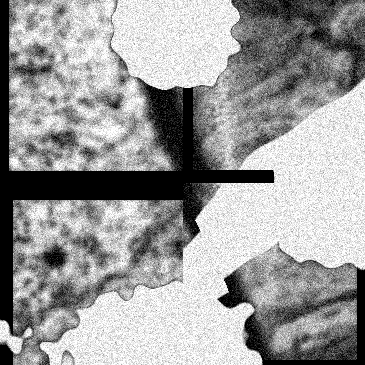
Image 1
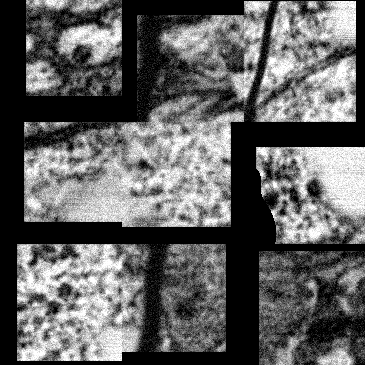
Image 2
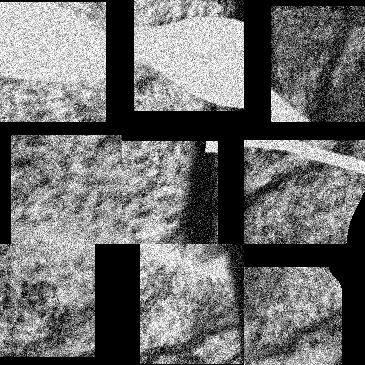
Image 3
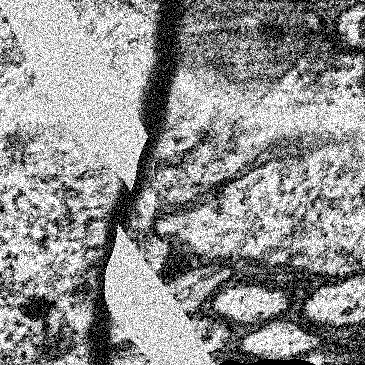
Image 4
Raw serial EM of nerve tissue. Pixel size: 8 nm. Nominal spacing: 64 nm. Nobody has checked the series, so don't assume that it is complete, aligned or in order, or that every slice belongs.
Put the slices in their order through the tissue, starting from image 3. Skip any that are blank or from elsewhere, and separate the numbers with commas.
3, 2, 4, 1

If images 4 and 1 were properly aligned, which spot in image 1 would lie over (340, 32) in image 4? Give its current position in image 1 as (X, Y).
(322, 30)

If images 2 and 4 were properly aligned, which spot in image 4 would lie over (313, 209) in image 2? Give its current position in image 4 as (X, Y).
(32, 329)

